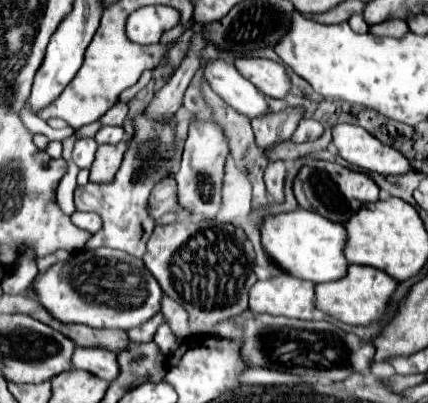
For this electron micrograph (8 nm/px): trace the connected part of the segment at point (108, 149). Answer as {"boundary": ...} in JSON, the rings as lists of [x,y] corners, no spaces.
{"boundary":[[[123,140],[119,144],[115,144],[115,146],[101,144],[97,148],[97,156],[95,156],[95,162],[91,166],[89,180],[91,182],[111,182],[115,172],[121,166],[125,150],[127,150],[127,144]]]}

